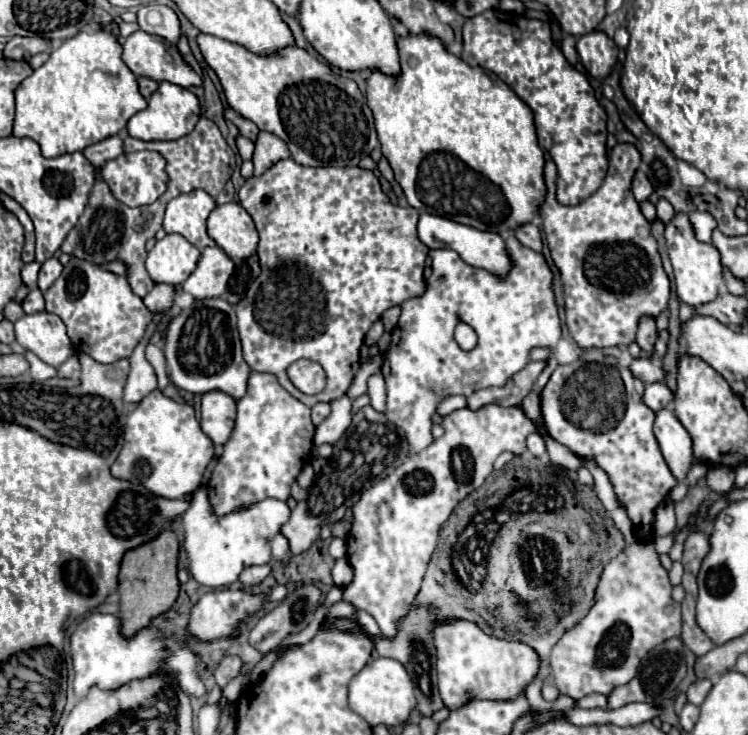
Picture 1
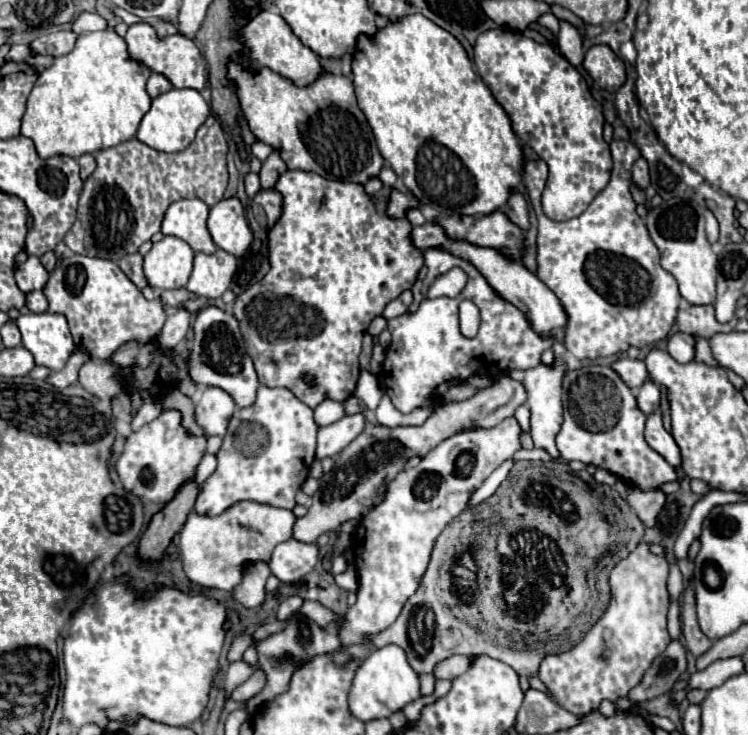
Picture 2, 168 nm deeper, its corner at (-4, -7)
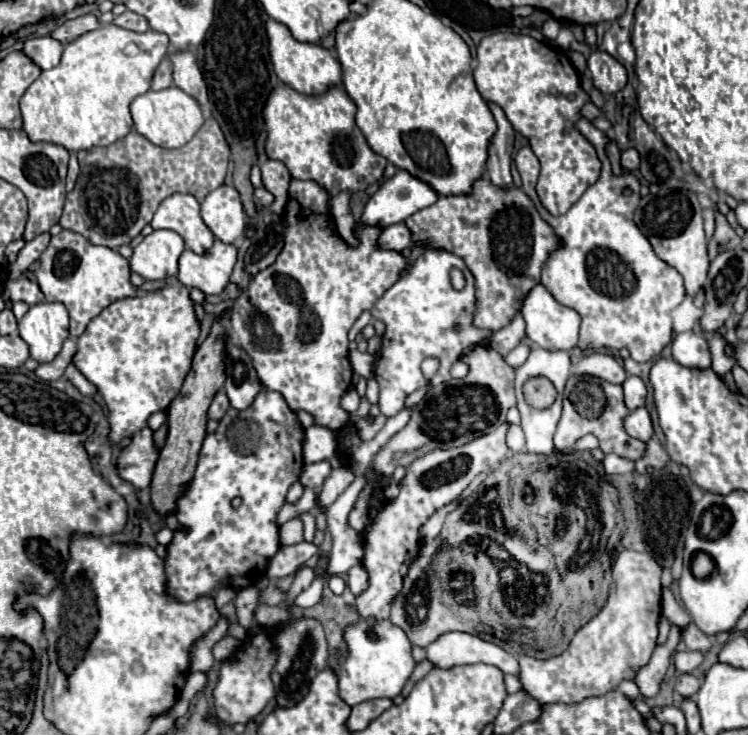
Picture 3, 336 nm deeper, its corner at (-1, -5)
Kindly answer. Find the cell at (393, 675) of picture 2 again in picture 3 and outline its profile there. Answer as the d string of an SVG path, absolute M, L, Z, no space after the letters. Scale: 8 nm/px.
M362 619L344 633L348 645L348 657L338 671L340 697L350 707L370 701L370 699L394 699L400 695L404 683L412 675L416 663L412 659L412 643L406 639L404 631L398 631L390 621Z

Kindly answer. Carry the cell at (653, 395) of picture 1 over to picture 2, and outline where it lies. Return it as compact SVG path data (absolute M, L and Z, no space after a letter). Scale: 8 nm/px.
M645 381L637 391L637 407L649 415L653 411L659 409L659 399L661 399L661 391L659 385L655 385L653 381Z

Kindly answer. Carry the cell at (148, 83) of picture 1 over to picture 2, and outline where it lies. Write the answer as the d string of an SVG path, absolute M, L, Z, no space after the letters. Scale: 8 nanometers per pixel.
M151 73L149 81L147 81L147 93L149 93L149 97L157 97L157 95L169 91L171 87L173 87L171 81L167 77L161 77L161 73Z

